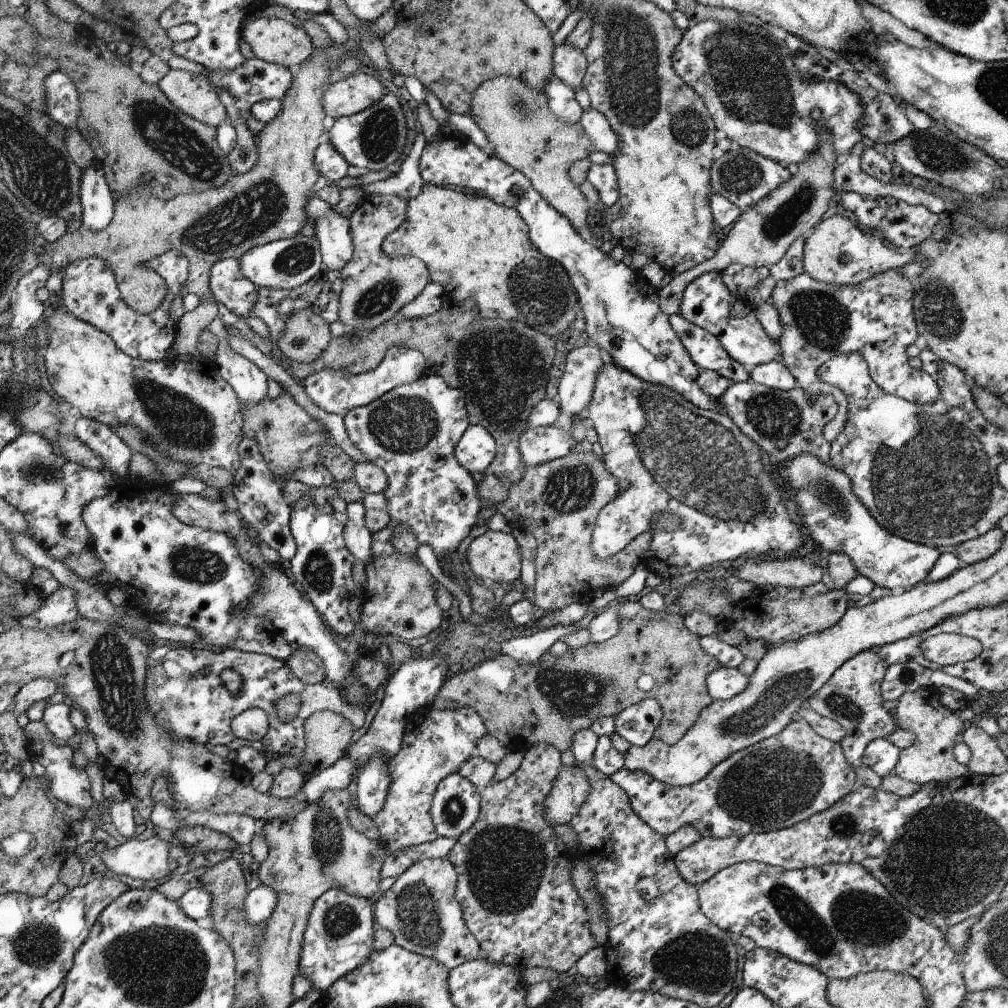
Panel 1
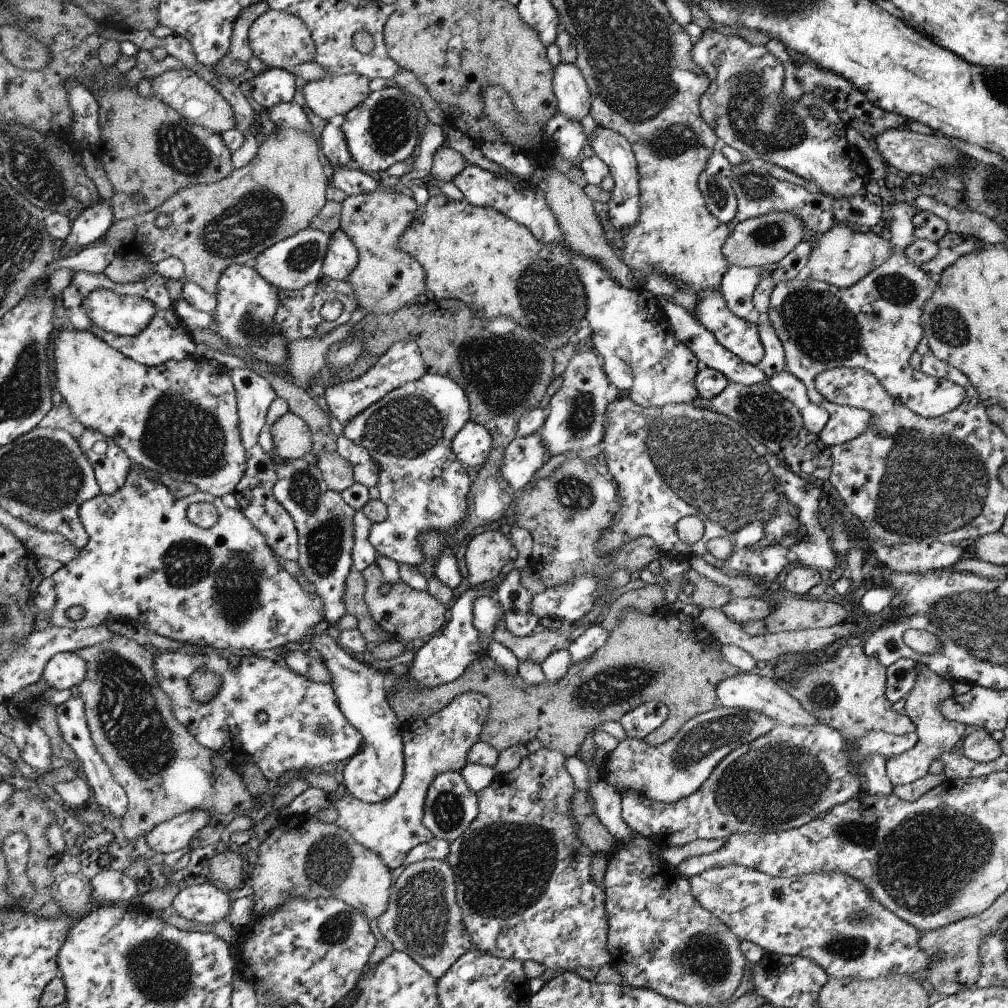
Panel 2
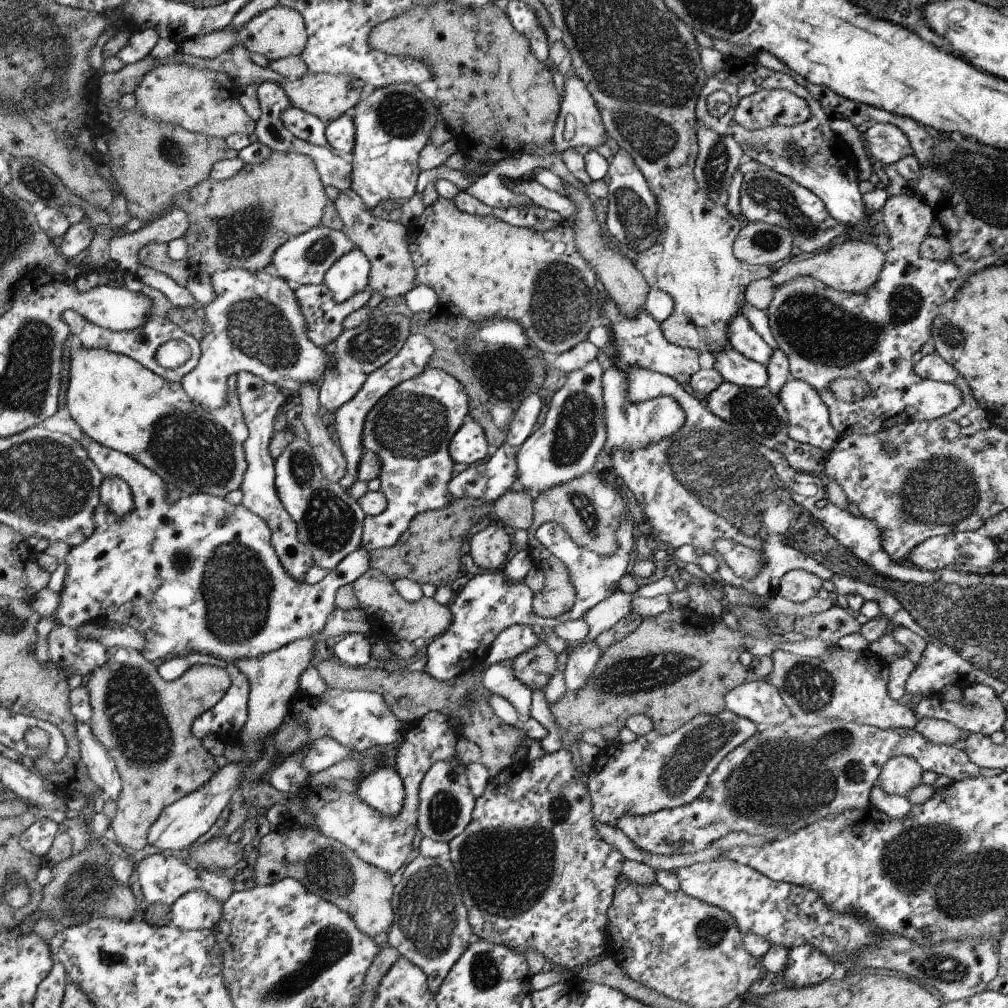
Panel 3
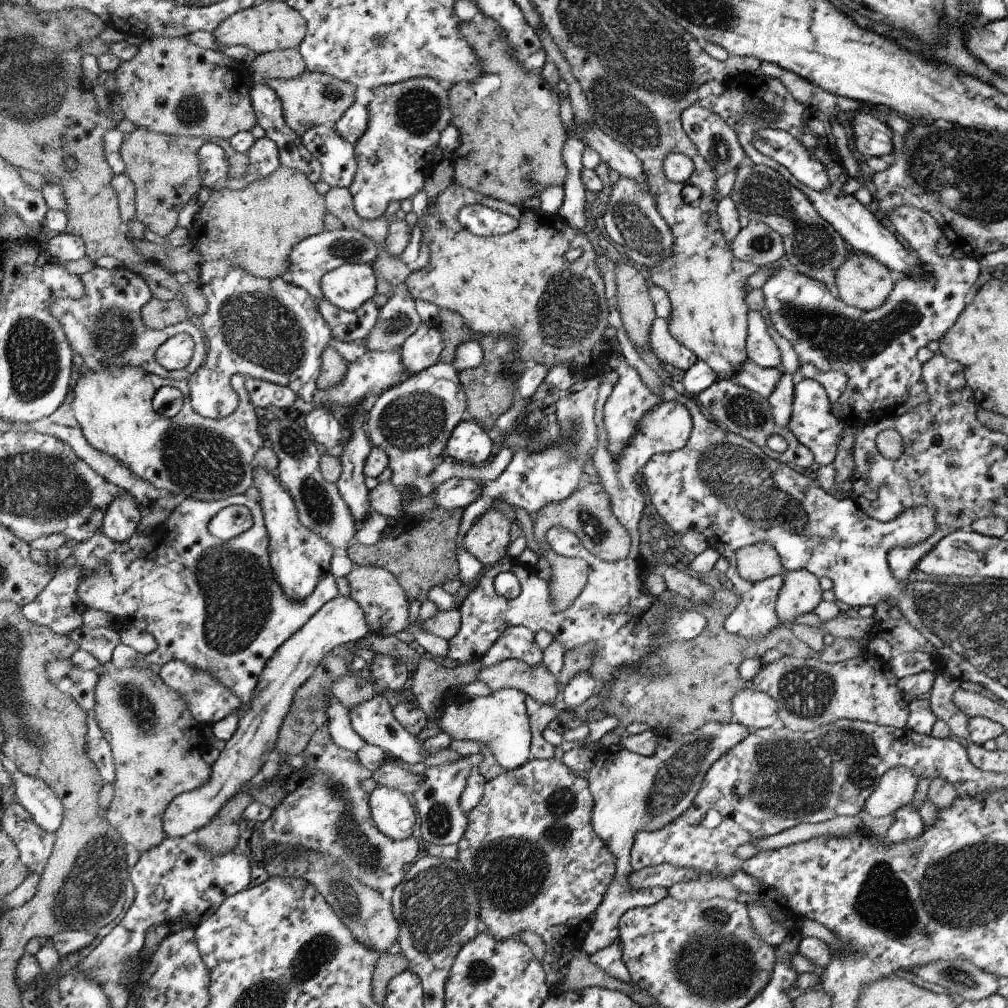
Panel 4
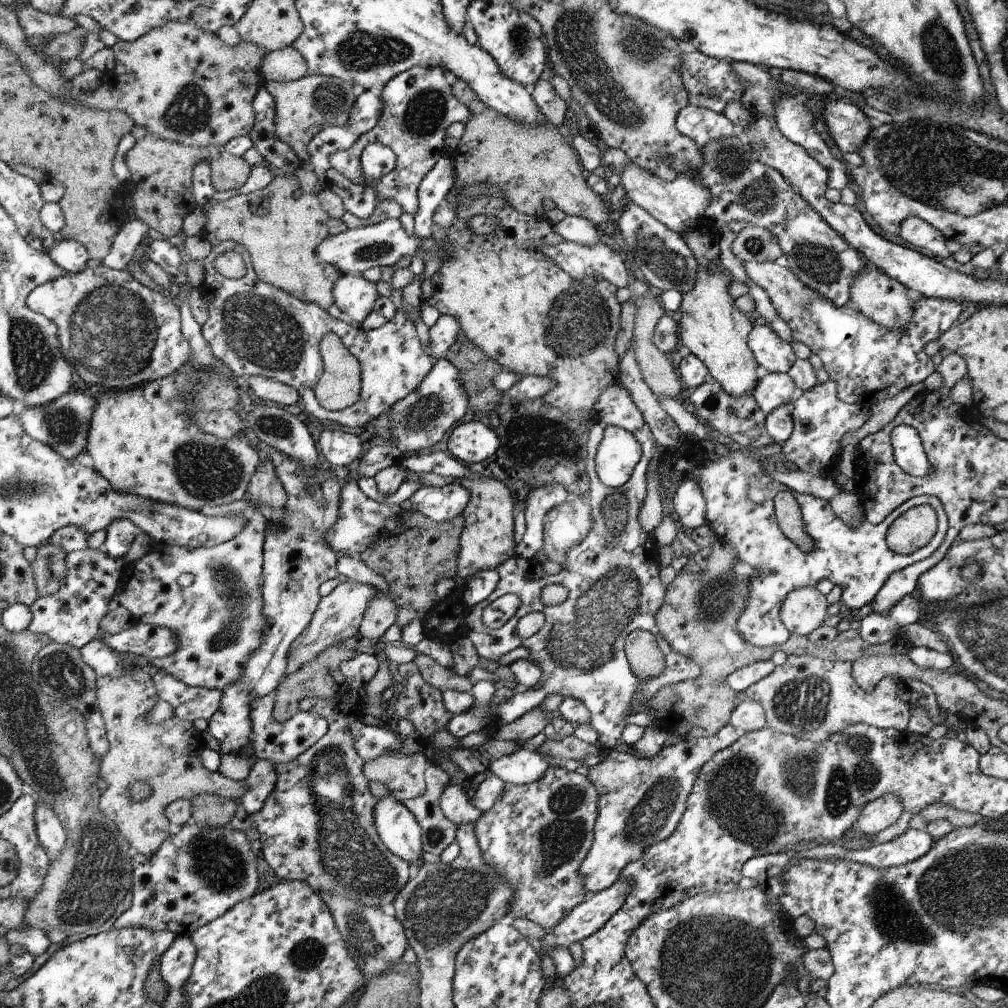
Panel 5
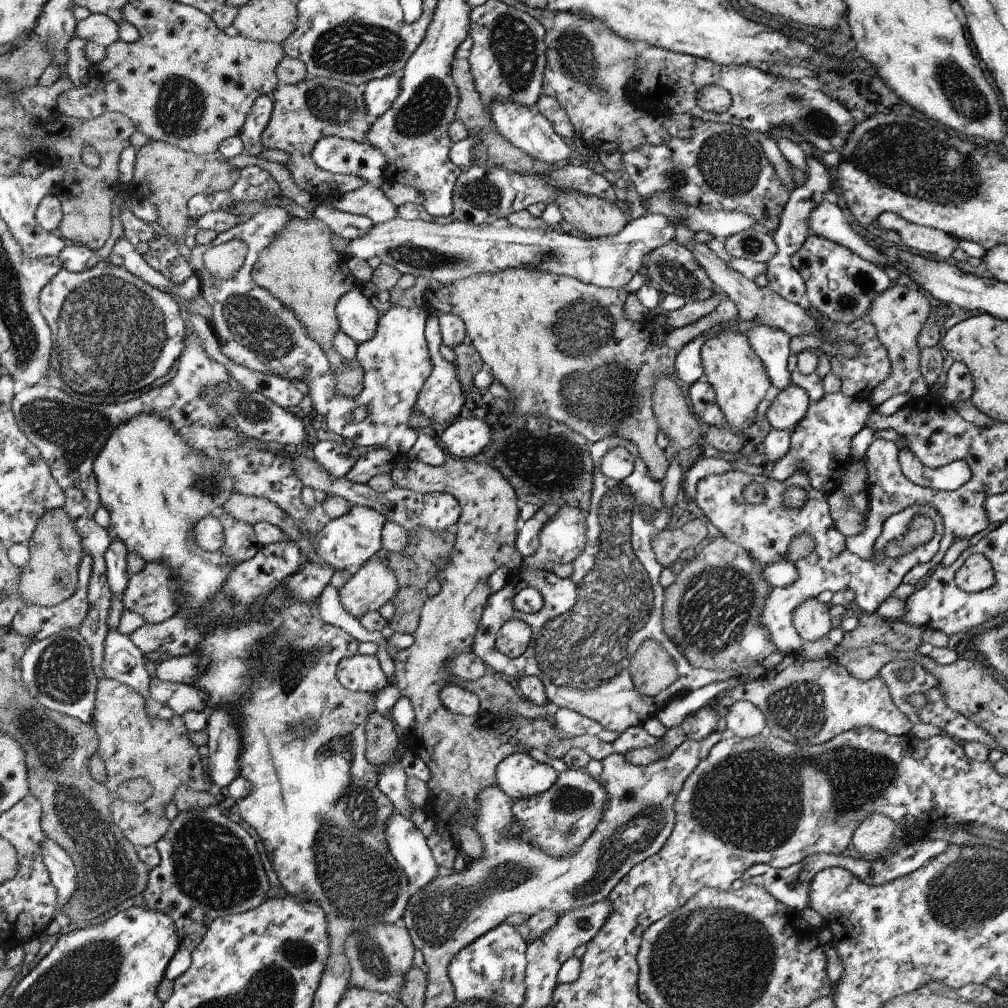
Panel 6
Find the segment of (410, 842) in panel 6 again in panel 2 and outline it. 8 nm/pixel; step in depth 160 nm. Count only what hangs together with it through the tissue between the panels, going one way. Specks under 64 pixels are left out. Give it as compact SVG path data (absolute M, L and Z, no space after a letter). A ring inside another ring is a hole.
M330 631L310 635L306 649L311 655L322 654L331 674L331 682L338 696L342 714L363 736L362 748L350 758L342 776L350 795L364 803L379 803L393 795L403 779L403 742L394 709L387 699L387 675L373 669L369 662L356 658L330 638ZM318 650L318 651L316 651Z

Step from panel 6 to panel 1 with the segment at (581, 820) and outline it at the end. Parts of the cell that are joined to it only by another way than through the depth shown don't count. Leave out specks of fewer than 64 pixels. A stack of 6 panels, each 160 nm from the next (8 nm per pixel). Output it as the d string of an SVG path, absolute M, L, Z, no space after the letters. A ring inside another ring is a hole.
M543 742L525 750L522 764L514 774L502 781L496 779L480 792L481 808L475 826L459 837L447 857L458 874L457 895L467 928L482 946L484 958L521 971L543 967L569 974L578 960L596 946L584 902L572 884L572 866L564 854L564 842L552 834L547 818L547 798L561 768L561 752L554 745Z

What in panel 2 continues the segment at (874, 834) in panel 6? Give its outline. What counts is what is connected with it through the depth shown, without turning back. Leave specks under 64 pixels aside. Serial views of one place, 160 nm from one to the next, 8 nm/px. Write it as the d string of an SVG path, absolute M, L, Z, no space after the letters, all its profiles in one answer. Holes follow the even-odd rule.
M917 664L916 682L905 697L904 710L915 723L915 733L919 740L910 750L887 760L887 775L893 785L910 784L922 779L929 773L930 764L940 758L944 752L950 753L950 750L953 750L966 734L965 724L948 719L940 710L941 704L948 697L954 696L952 687L951 681L938 676L938 673L932 672L926 665Z

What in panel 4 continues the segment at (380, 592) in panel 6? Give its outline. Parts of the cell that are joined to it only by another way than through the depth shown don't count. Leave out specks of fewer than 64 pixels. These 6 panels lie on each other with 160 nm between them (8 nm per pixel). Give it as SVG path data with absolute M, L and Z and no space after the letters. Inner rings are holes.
M337 595L336 599L324 604L303 628L279 648L260 676L255 703L248 712L241 715L239 730L226 742L220 757L212 766L215 771L212 772L208 784L180 795L167 808L163 826L166 838L186 837L191 832L198 832L200 828L207 827L219 812L245 789L249 781L259 778L260 768L273 756L280 728L291 711L299 689L311 679L328 652L342 644L364 639L370 633L372 632L367 625L362 606L350 596Z

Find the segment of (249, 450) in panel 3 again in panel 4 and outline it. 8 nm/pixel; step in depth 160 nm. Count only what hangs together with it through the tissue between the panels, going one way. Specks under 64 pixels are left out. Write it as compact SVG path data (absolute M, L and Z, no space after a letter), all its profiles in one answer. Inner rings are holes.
M248 378L245 388L251 397L252 406L258 406L258 410L266 410L266 406L292 407L298 398L294 390L261 379ZM256 468L256 472L259 473L256 476L256 489L260 492L259 504L263 508L263 517L266 519L270 538L271 568L275 572L276 581L290 600L306 600L331 573L334 549L326 538L312 532L300 521L298 506L281 486L276 475L264 468Z

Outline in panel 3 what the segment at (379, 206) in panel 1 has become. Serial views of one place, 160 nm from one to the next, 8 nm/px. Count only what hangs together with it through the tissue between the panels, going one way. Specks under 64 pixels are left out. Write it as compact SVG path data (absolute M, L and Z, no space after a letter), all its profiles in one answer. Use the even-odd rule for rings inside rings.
M352 189L342 190L334 200L334 208L344 223L343 232L355 242L371 265L368 287L373 293L396 300L417 286L418 270L411 258L410 232L400 222L392 222L378 211L368 208L363 198Z

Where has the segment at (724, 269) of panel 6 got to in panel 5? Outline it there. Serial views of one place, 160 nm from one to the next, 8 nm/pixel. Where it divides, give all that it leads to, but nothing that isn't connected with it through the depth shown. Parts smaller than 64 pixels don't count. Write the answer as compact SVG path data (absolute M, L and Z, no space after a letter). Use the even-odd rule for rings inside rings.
M630 160L626 162L624 168L626 170L622 170L620 178L627 198L632 200L634 204L638 204L640 208L644 208L646 212L654 216L655 220L662 222L682 238L684 238L684 232L705 215L706 206L710 204L712 194L702 184L696 184L693 180L690 180L690 177L679 175L672 182L665 182L662 178L642 170L640 166L636 166Z

